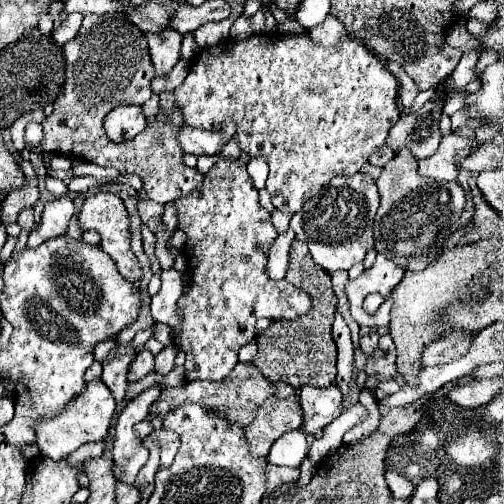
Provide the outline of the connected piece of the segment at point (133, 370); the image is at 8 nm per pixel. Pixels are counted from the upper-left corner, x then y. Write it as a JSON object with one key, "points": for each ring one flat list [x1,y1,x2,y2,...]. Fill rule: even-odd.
{"points":[[138,352,134,362,130,364,130,380,140,380,154,372,154,356,152,352]]}

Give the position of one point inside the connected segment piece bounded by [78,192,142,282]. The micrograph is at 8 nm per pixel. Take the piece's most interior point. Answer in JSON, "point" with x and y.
{"point":[104,212]}

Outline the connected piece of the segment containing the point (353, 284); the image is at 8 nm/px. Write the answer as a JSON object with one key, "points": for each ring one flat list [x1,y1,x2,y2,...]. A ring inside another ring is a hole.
{"points":[[378,254,376,260,374,260,374,264,372,264,372,268,364,270,358,278,354,278,354,280,350,280,346,284,350,312,352,312,354,320,360,326,368,326,368,328,388,326,388,322,390,322,390,308,392,308,392,292,390,290,398,282,396,276,398,276,396,274,396,264,392,264,392,260,388,260,386,256],[370,292,382,292,384,294,384,300,386,300,374,316,366,314,364,308,362,308,362,300]]}

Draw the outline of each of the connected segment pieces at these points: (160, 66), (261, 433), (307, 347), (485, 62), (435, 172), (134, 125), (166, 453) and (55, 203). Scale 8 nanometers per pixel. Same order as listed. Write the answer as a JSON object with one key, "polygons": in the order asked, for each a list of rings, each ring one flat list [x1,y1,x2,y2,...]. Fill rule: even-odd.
{"polygons":[[[164,30,160,34,146,34,146,40,148,40,156,76,168,74,172,66,176,66,178,60,182,58,180,54,182,34,178,34,176,30]],[[270,396,260,404,256,418,252,424,244,428,248,446,254,456,268,456,270,446,280,434,286,434,290,430,298,430,302,424,302,412,296,396,290,398,276,398]],[[294,240,290,248,290,264,286,272,286,280,298,288,304,288,312,296,312,310,306,318,298,320,276,320,268,326,268,330,256,336,258,358,254,366,270,380,270,382,284,382,294,388,304,384,310,386,330,386,336,378,336,344,332,340,330,328,334,322,336,312,336,294,330,284,330,276,312,262,308,246,300,240]],[[482,50,480,58,478,58,478,64,476,64,476,68,474,68,474,80,480,80,482,70,484,70,486,66,494,64,494,62,498,62,498,52,494,52,494,50]],[[446,134,432,156,418,160,418,174,440,182,456,182,456,148,462,150,466,146,470,146,468,138,456,138,456,134]],[[118,106,104,118,106,136,112,142,124,142,146,128,146,120,140,106]],[[162,428,154,430,150,436,160,442,160,448,162,448,162,452,160,452,160,464,162,466,170,466,172,460,174,460,174,456,176,456,176,452,178,452,178,448,180,448,180,438,176,436,176,432,162,430]],[[58,198,58,200,52,200,44,206,44,212,42,212,42,220,38,224,36,230,30,232,30,238,28,238,28,246,30,248,36,248,38,244,50,240,50,238,56,238,56,236,62,236,68,228,68,222,70,218,74,216,76,208,74,208,74,202,70,198]]]}

